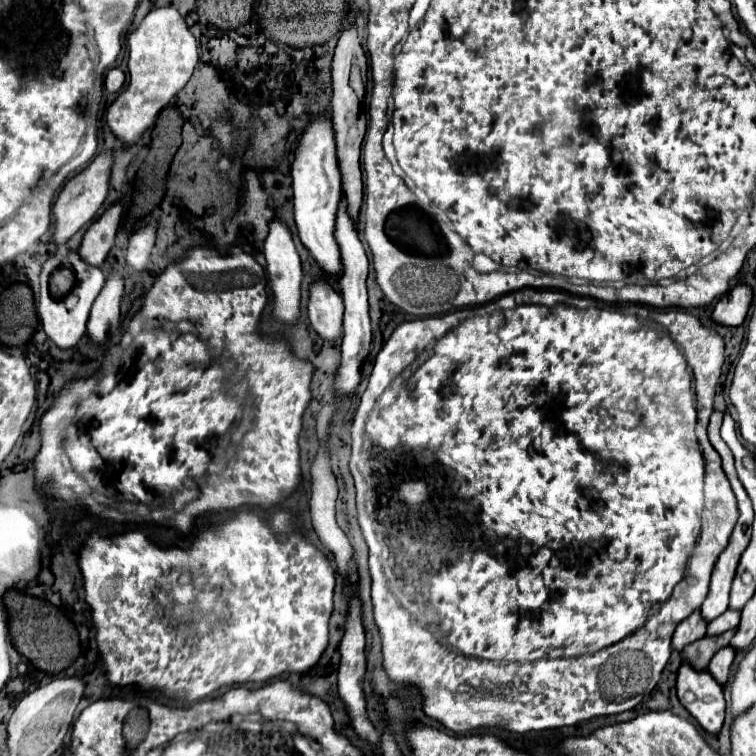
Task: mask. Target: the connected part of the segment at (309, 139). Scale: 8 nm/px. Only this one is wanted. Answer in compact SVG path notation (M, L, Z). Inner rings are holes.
M316 116L302 134L296 150L296 160L292 164L292 188L294 188L294 220L298 226L298 236L308 248L312 258L318 262L322 272L330 280L340 280L344 272L340 246L336 244L336 212L340 204L340 172L336 164L336 144L330 116Z

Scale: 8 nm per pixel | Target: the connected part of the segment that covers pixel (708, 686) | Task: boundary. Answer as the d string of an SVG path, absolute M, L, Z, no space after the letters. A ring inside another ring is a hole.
M682 664L678 670L678 700L708 734L722 730L726 702L722 686L710 672L698 672L690 664Z

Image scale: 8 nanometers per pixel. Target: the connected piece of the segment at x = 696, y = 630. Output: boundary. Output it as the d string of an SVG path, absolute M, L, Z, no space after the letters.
M696 610L692 616L688 616L684 622L678 624L674 636L672 636L672 650L682 652L688 644L694 640L700 640L706 634L706 622L700 620L700 612Z

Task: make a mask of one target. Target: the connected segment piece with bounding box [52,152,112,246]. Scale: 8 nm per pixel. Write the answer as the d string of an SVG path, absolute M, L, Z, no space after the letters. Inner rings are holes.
M104 152L100 154L96 160L92 160L92 164L82 170L78 176L74 176L72 180L68 180L62 188L62 192L58 194L54 206L52 206L52 216L54 216L54 242L58 246L66 244L84 224L88 224L94 214L98 212L98 208L102 206L106 194L108 194L108 180L110 180L110 168L112 168L112 154Z

